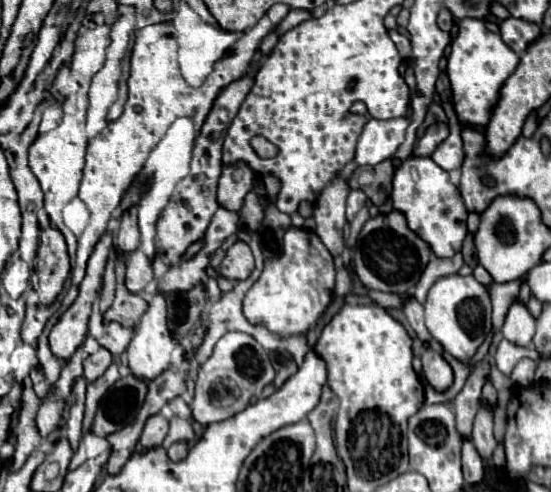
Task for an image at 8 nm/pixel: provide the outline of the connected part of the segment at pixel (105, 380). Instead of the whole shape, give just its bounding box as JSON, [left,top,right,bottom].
[83,363,119,435]

